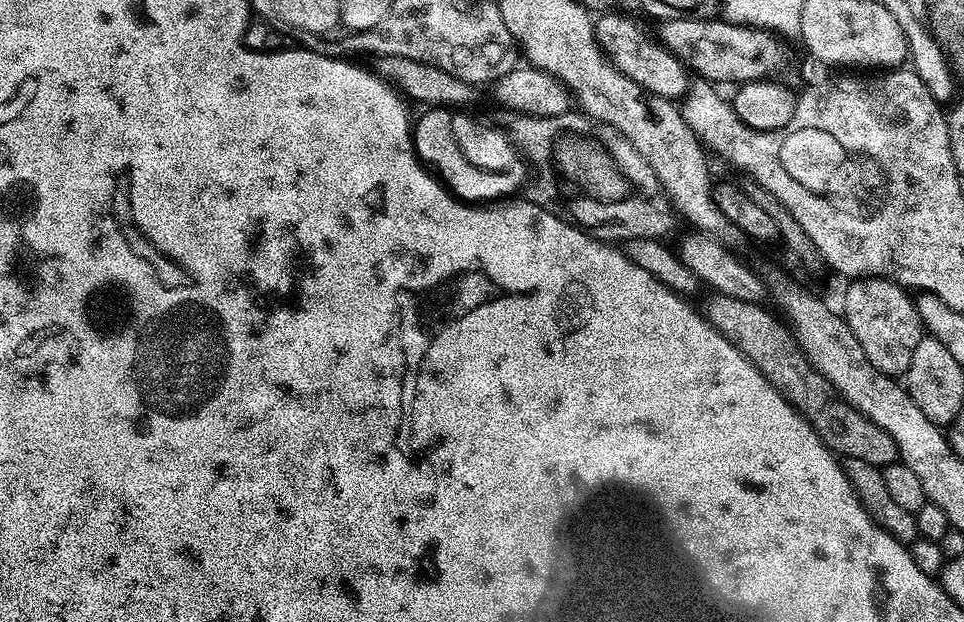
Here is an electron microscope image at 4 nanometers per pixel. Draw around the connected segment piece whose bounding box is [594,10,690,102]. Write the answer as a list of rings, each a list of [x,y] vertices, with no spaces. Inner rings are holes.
[[[609,10],[595,17],[596,41],[604,56],[630,82],[638,82],[650,94],[661,96],[673,102],[679,101],[690,87],[689,69],[673,52],[666,50],[659,39],[656,39],[640,24],[635,24],[628,16],[619,16],[619,11]]]

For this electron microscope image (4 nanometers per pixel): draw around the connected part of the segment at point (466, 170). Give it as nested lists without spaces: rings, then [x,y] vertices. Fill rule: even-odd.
[[[432,106],[423,112],[425,113],[413,123],[413,144],[416,154],[423,163],[435,170],[445,187],[457,199],[467,203],[494,202],[517,193],[514,191],[519,191],[523,187],[523,183],[518,181],[518,176],[514,174],[480,169],[468,162],[454,136],[453,113],[449,109]]]

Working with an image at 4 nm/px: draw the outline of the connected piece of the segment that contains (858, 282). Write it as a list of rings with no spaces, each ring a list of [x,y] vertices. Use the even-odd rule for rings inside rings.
[[[862,276],[849,284],[852,285],[844,292],[842,315],[854,338],[858,338],[858,346],[862,346],[866,358],[870,358],[870,366],[887,376],[903,377],[910,370],[918,342],[926,335],[915,299],[904,285],[886,276]]]

